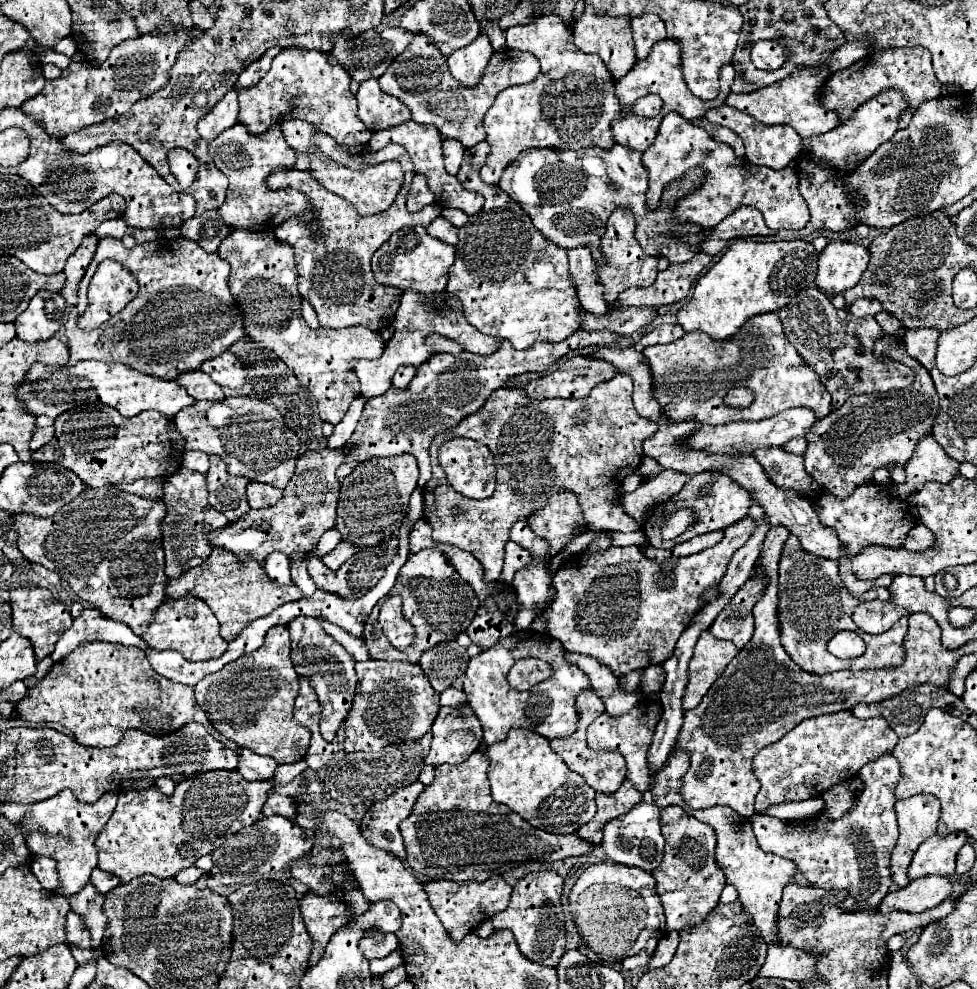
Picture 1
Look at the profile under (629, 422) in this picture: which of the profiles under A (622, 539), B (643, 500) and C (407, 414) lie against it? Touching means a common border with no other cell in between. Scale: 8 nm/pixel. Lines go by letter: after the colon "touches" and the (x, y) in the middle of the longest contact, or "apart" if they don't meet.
A: touches (626, 531)
B: touches (627, 512)
C: touches (452, 428)

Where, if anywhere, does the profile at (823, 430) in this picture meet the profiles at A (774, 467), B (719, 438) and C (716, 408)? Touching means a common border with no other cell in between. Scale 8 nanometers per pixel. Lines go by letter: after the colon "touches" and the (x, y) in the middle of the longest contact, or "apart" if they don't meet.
A: touches (809, 474)
B: touches (811, 427)
C: touches (826, 415)

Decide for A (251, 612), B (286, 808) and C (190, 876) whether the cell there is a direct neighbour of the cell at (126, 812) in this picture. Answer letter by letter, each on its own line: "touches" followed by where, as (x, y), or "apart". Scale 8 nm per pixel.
A: apart
B: touches (264, 803)
C: touches (182, 869)

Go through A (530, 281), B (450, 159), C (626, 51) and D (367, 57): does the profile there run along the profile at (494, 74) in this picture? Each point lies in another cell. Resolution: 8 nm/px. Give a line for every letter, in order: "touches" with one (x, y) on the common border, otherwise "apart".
A: touches (475, 144)
B: touches (457, 141)
C: apart
D: touches (395, 57)

